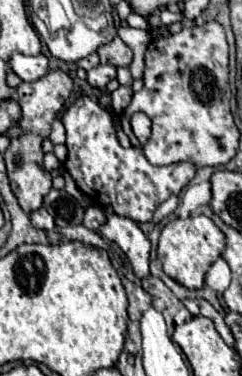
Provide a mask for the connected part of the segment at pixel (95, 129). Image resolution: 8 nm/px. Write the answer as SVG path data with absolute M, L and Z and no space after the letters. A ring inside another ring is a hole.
M81 96L63 114L67 130L67 160L65 168L77 182L79 190L101 206L113 206L115 214L123 214L135 222L149 222L155 208L169 196L177 196L195 176L193 162L177 162L169 166L153 166L143 150L125 150L113 130L111 116L89 96Z

